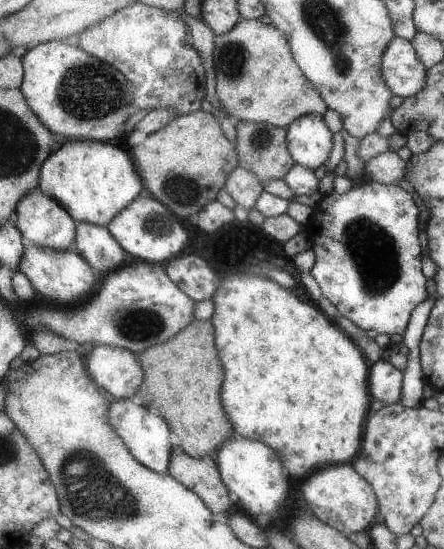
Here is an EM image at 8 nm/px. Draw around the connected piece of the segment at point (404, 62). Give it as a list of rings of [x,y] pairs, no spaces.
[[[395,37],[383,56],[381,66],[385,82],[395,96],[405,99],[417,95],[427,84],[428,68],[421,62],[413,42]]]

